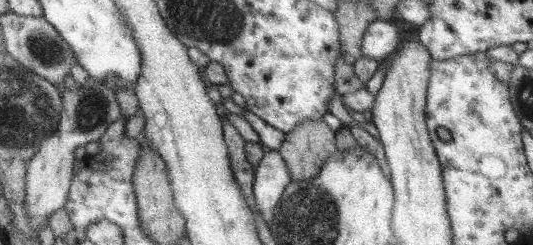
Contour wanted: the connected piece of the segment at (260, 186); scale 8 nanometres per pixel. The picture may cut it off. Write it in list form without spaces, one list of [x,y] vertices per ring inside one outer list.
[[[265,149],[263,158],[255,169],[253,192],[259,215],[269,226],[283,192],[291,182],[291,173],[281,153]]]

